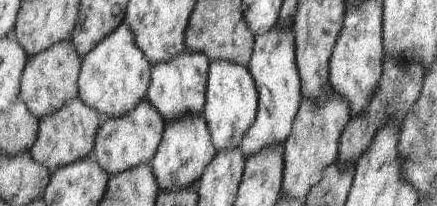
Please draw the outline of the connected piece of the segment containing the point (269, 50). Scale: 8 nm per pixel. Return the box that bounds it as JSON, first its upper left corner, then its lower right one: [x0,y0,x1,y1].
[240,24,303,159]

